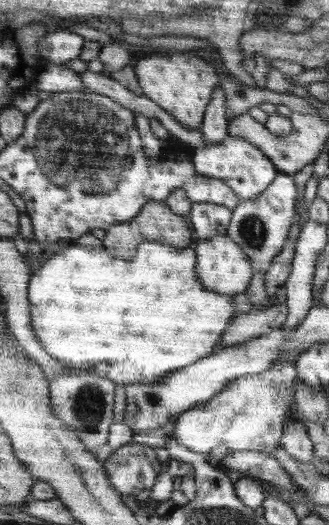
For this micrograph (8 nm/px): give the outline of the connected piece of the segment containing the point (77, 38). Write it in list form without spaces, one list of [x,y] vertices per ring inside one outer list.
[[[69,30],[47,33],[45,38],[38,40],[39,57],[47,63],[66,64],[79,59],[84,42],[83,37]]]

